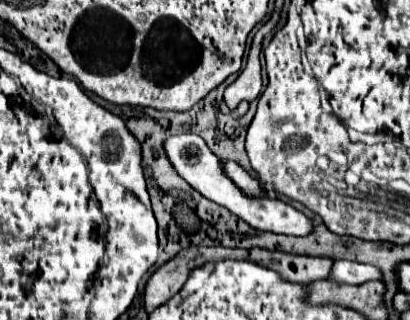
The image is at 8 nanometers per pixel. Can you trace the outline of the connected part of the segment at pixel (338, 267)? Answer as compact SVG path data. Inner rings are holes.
M333 260L329 282L335 284L365 284L369 280L379 280L381 272L373 266L349 262L349 260Z

